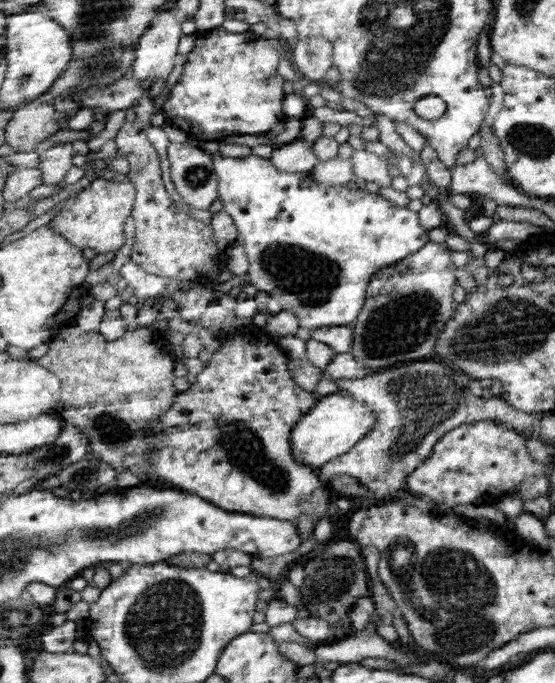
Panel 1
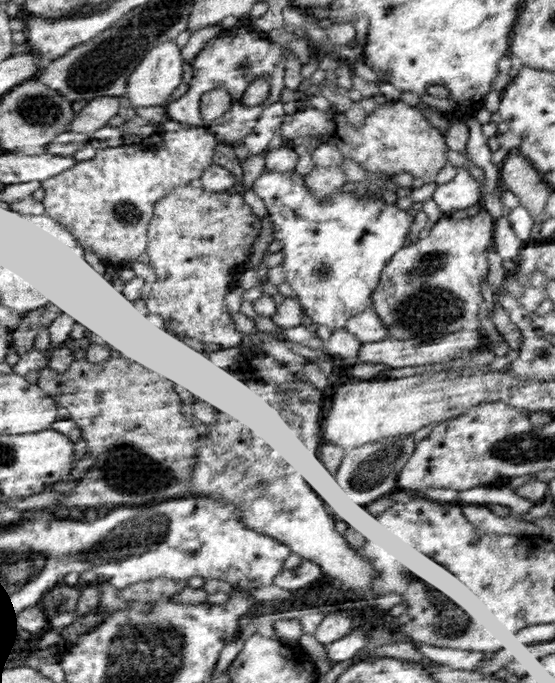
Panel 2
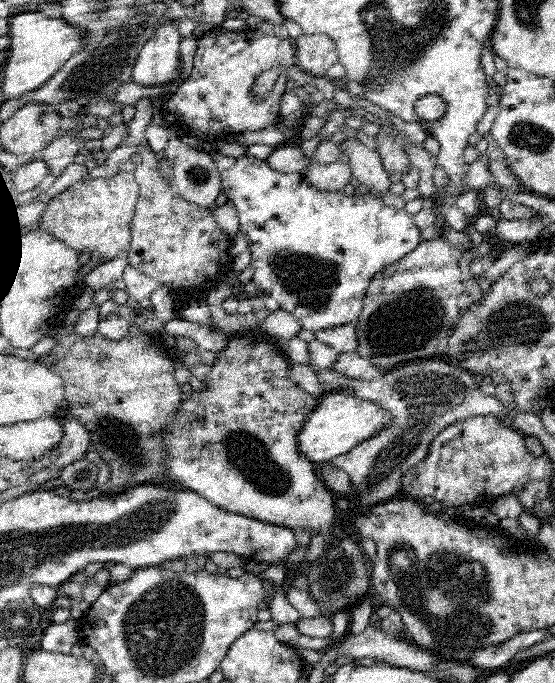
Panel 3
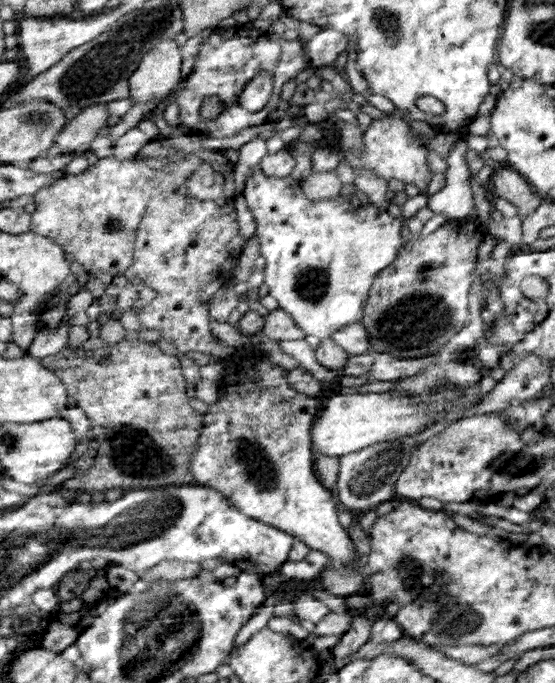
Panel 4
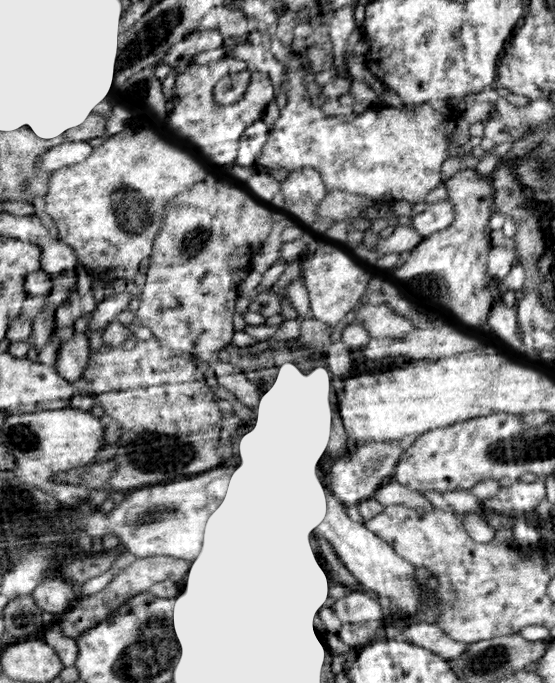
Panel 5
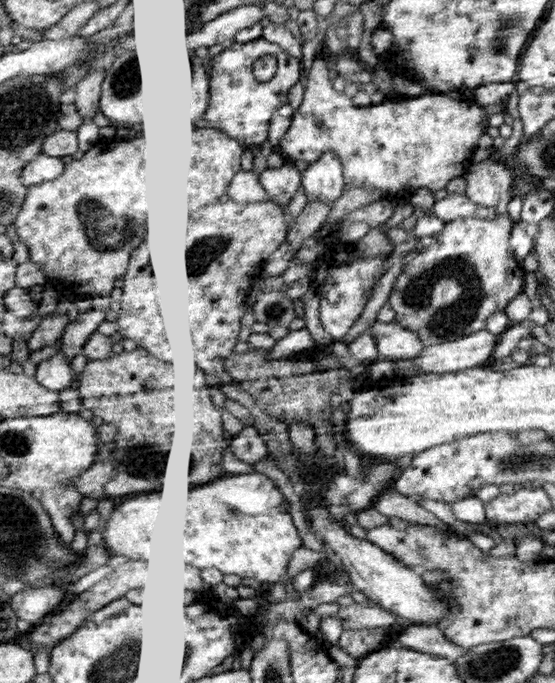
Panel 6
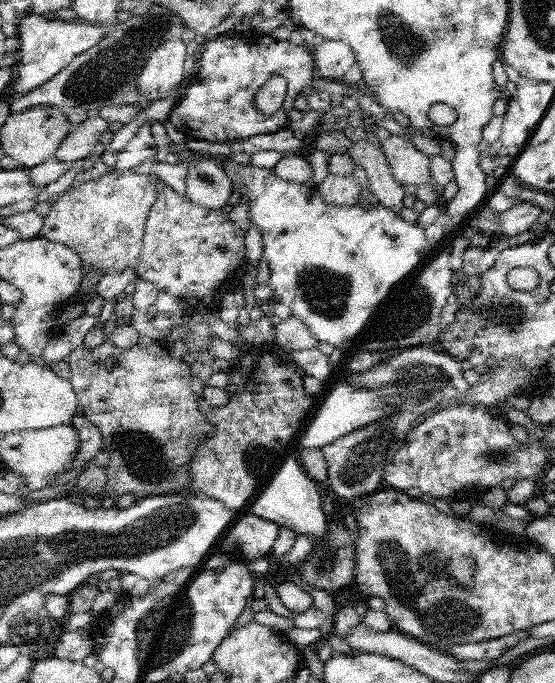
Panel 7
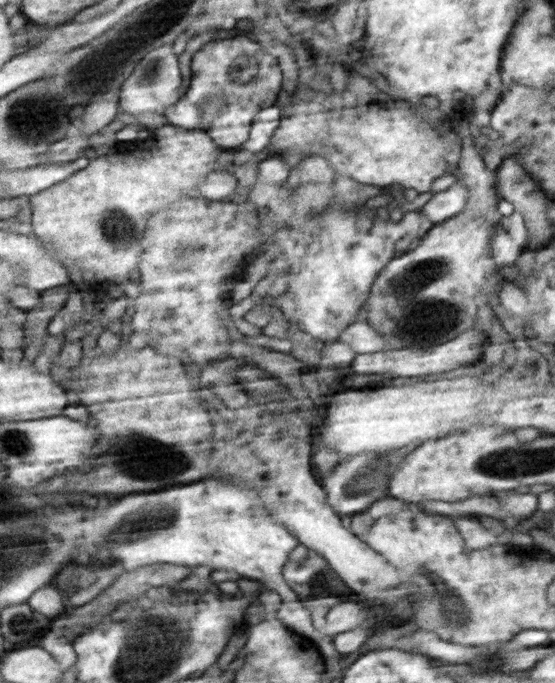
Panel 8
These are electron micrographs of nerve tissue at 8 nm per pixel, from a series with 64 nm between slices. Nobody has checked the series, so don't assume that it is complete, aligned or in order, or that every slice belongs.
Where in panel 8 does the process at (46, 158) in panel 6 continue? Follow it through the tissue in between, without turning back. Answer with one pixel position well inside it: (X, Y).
(27, 183)

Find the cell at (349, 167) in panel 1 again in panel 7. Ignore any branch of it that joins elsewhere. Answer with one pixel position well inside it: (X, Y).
(337, 190)

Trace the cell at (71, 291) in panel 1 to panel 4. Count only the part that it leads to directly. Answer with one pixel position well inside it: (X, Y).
(36, 264)

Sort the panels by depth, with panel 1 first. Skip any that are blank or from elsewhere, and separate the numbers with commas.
1, 3, 7, 4, 2, 8, 5, 6

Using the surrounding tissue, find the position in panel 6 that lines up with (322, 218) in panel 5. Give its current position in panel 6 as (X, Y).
(346, 206)

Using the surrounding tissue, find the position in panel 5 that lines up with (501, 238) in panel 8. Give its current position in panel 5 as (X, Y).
(491, 253)

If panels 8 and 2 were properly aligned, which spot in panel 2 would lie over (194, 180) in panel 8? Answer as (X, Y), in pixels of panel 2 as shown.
(199, 173)

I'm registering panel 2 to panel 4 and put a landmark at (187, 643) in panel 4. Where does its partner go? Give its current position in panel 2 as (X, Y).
(176, 658)

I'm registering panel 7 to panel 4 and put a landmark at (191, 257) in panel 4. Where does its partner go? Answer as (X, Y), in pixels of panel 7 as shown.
(200, 263)

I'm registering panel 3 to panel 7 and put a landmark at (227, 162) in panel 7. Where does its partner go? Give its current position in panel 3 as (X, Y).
(218, 156)

